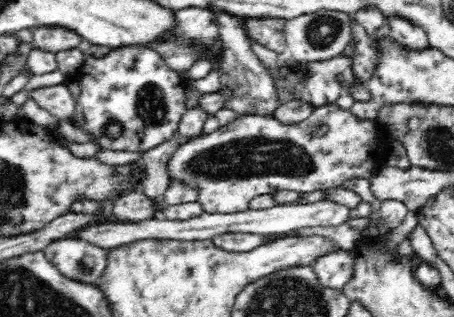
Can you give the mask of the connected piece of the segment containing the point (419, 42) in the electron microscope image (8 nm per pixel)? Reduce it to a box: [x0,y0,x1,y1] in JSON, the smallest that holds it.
[387,18,430,52]

